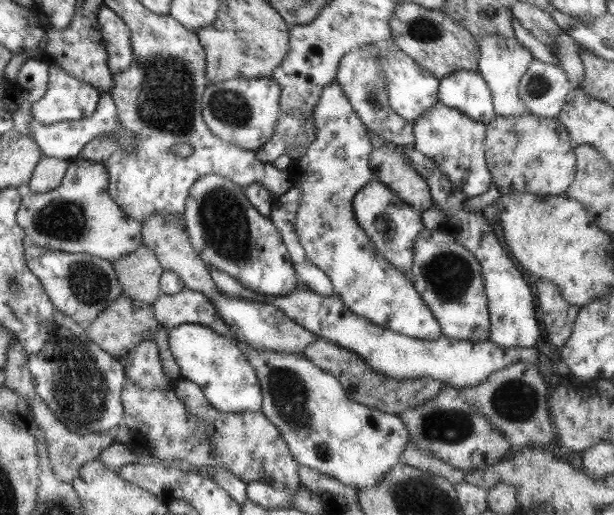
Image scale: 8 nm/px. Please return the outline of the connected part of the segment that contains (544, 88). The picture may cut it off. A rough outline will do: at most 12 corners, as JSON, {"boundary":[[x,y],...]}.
{"boundary":[[532,58],[518,95],[557,118],[572,84],[560,65]]}

